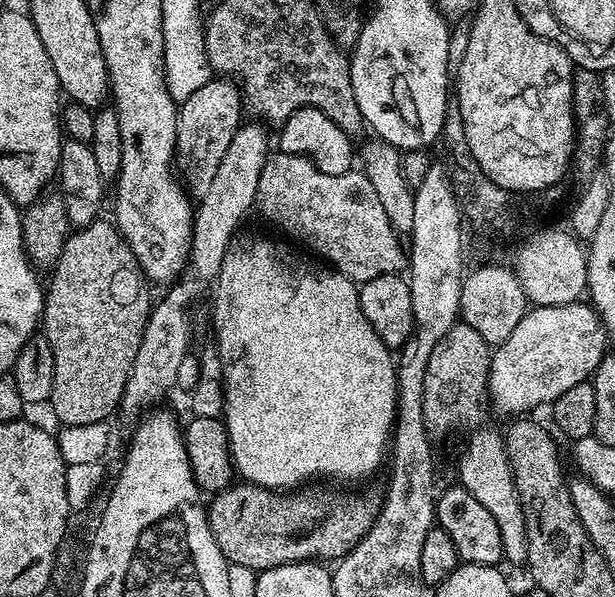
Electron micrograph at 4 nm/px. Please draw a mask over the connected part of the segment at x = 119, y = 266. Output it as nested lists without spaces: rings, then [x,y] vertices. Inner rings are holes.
[[[96,219],[85,226],[76,228],[66,238],[59,260],[56,261],[50,273],[51,282],[48,280],[45,285],[43,316],[41,318],[41,333],[53,347],[53,363],[55,364],[53,367],[53,391],[51,392],[49,408],[55,412],[56,419],[60,421],[59,425],[63,427],[68,425],[78,427],[82,424],[107,421],[110,418],[110,413],[114,409],[118,410],[120,408],[125,383],[128,381],[128,375],[132,371],[133,359],[136,358],[137,349],[140,347],[141,339],[144,335],[144,327],[147,325],[147,320],[153,308],[153,297],[150,297],[148,289],[150,288],[149,282],[139,265],[139,261],[133,255],[132,249],[125,243],[119,230],[115,228],[110,220],[103,221],[103,219]]]

